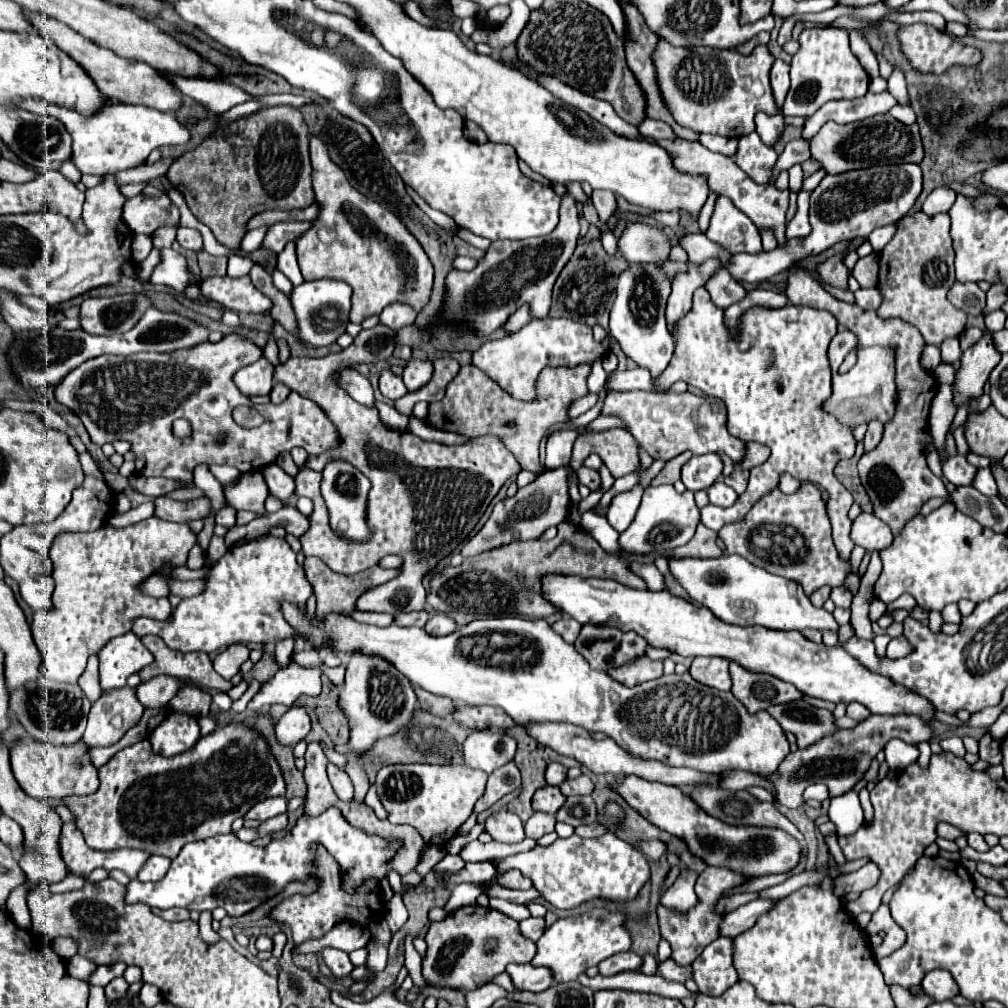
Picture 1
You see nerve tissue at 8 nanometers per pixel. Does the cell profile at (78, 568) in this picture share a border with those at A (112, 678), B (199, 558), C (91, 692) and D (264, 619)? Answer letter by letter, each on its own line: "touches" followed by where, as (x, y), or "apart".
A: touches (112, 639)
B: touches (188, 552)
C: touches (86, 665)
D: touches (150, 617)

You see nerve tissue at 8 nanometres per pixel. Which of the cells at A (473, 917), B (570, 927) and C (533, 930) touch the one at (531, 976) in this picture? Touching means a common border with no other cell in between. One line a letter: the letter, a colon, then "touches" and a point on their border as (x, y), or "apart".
A: touches (516, 963)
B: touches (544, 967)
C: apart

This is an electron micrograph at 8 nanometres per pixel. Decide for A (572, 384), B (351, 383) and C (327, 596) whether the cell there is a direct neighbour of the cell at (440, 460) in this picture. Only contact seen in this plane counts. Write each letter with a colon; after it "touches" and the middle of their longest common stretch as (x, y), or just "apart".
A: touches (504, 446)
B: touches (347, 390)
C: touches (338, 571)

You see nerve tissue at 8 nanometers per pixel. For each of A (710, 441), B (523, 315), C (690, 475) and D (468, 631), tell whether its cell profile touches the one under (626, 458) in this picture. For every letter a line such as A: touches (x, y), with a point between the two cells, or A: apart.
A: touches (630, 432)
B: apart
C: apart
D: apart

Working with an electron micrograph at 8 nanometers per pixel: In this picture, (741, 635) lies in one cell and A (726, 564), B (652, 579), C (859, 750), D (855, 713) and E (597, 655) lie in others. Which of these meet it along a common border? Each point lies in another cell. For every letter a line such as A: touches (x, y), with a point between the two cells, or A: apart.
A: touches (742, 625)
B: touches (655, 590)
C: touches (901, 713)
D: touches (862, 704)
E: touches (619, 629)

